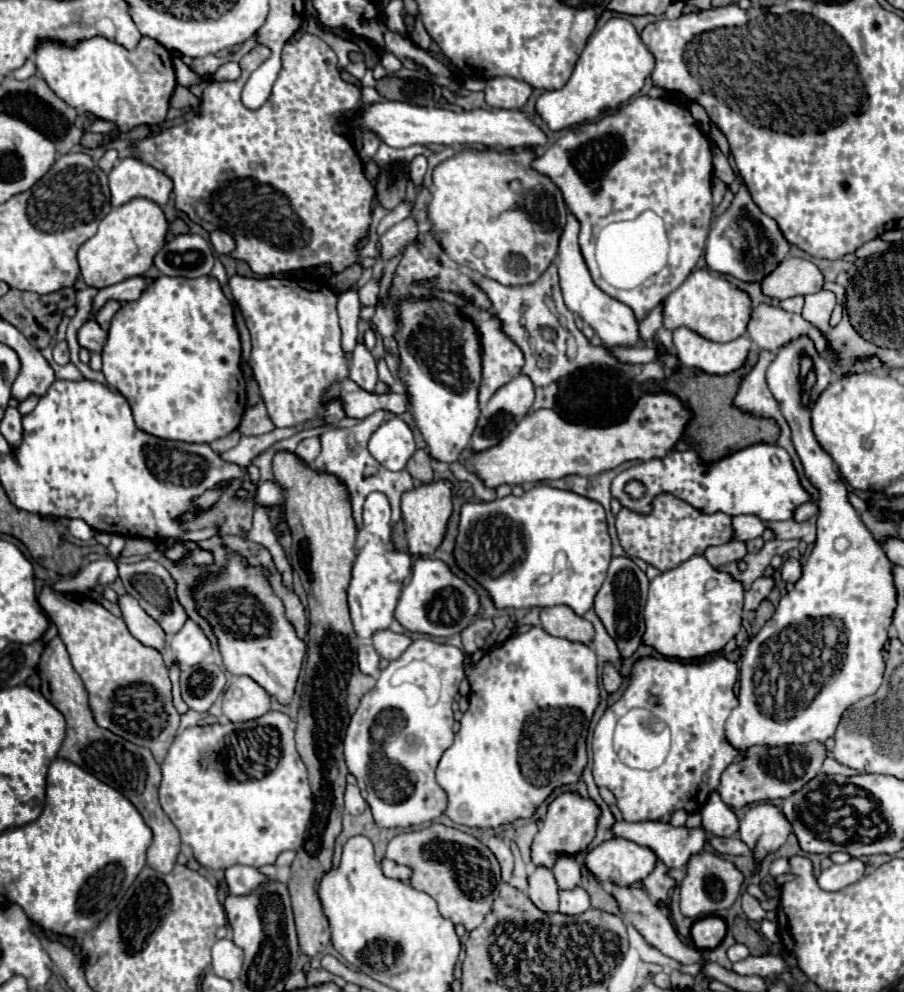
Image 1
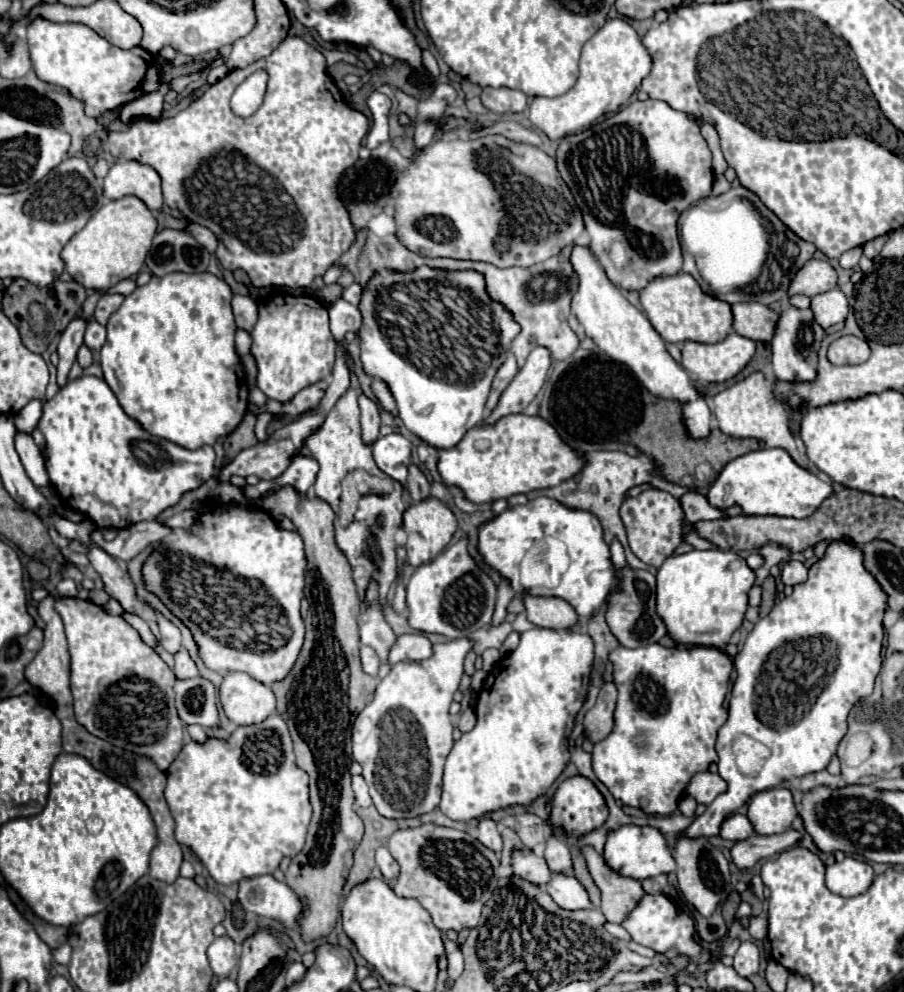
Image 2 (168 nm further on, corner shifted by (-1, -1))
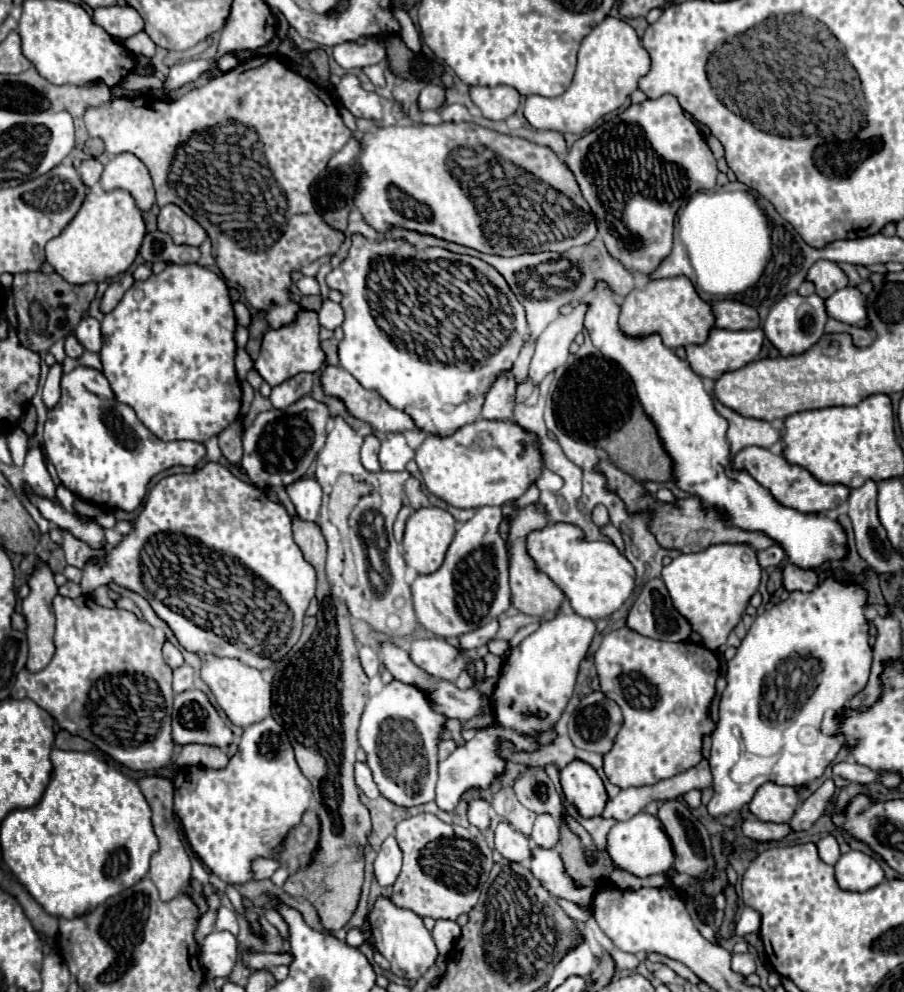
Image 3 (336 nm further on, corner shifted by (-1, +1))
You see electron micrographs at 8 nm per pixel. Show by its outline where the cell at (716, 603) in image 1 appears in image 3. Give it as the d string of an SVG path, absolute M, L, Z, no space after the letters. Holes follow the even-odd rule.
M713 544L695 554L679 554L663 568L663 582L673 606L691 622L693 630L703 638L703 644L709 650L719 650L741 620L749 598L757 592L761 566L757 562L757 550L749 544Z

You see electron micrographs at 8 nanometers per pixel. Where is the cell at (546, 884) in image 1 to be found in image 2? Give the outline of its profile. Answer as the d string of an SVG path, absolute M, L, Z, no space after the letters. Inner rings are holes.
M519 850L513 856L513 870L515 870L515 876L519 876L535 886L545 886L547 880L551 880L551 872L547 868L547 862L539 856L535 856L533 852Z

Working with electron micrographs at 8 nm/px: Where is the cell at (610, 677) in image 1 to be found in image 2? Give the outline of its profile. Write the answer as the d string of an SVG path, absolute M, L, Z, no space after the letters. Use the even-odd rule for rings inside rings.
M605 682L601 686L595 708L585 714L585 734L591 742L599 742L611 732L615 702L617 702L617 688L613 682Z

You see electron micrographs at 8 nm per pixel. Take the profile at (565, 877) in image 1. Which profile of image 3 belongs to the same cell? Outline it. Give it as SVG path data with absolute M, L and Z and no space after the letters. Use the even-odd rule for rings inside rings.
M539 814L533 824L531 840L541 848L553 848L559 842L559 820L551 818L551 814Z

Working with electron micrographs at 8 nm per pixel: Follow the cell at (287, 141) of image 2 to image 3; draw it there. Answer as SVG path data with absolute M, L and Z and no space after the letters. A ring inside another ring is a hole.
M257 56L257 58L249 58L243 60L237 68L233 68L231 72L225 72L213 80L209 80L205 86L195 88L191 92L187 92L185 96L177 98L177 100L157 100L151 96L139 96L139 98L111 98L109 102L105 102L103 106L95 106L95 108L87 108L85 110L85 128L89 132L89 136L93 138L101 138L105 142L105 152L107 154L121 154L121 152L131 152L135 154L149 170L153 184L155 184L155 192L157 192L157 204L165 206L165 204L177 204L185 214L189 214L191 218L195 218L207 232L207 236L213 242L213 256L215 262L221 270L221 274L229 280L235 282L239 286L245 288L245 298L247 302L259 310L265 312L269 328L271 330L279 330L283 326L289 326L291 322L295 322L297 312L295 312L295 302L289 300L289 292L287 288L291 286L291 272L299 270L323 256L331 256L339 250L341 242L343 242L343 234L339 230L333 230L329 224L323 222L323 218L315 212L313 208L313 200L311 200L311 184L313 180L325 170L329 158L339 152L351 138L351 130L343 124L343 118L339 116L331 96L327 90L323 90L321 86L301 78L299 74L291 72L285 64L281 64L277 58L267 58L267 56Z

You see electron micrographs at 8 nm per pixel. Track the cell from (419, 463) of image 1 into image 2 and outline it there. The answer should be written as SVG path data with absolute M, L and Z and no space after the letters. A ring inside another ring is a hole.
M415 464L409 466L409 476L407 476L405 486L407 486L407 490L409 490L409 494L413 496L415 502L427 498L429 492L431 492L431 484L429 484L427 476L425 476L425 474L421 472L421 468L415 466Z

